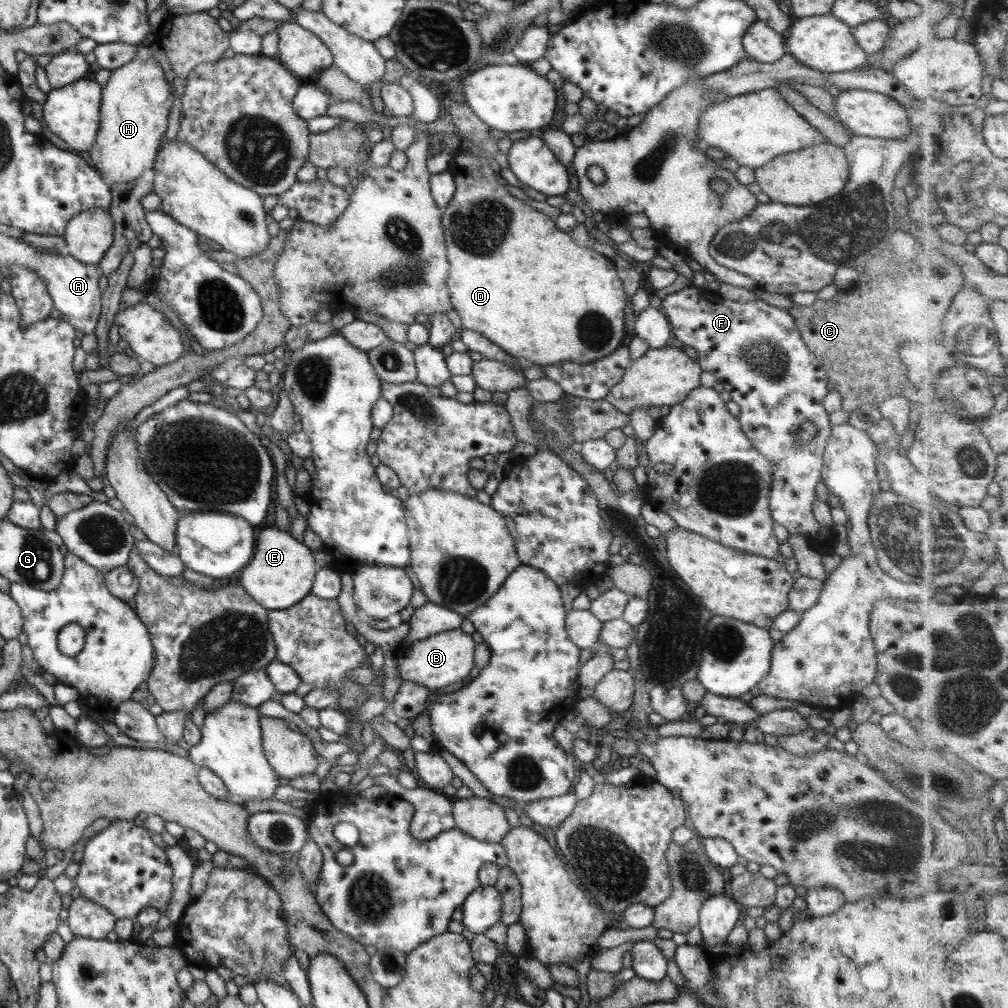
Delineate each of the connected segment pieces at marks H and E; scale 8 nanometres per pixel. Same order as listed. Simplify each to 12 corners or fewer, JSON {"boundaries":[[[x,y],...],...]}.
{"boundaries":[[[137,44],[101,88],[88,151],[109,187],[151,169],[174,92]],[[275,526],[256,531],[239,586],[265,610],[310,593],[308,547]]]}

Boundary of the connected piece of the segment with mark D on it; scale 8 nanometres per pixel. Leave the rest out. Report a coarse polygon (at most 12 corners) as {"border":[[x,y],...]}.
{"border":[[488,127],[440,216],[461,328],[533,365],[627,333],[613,261],[513,197]]}

